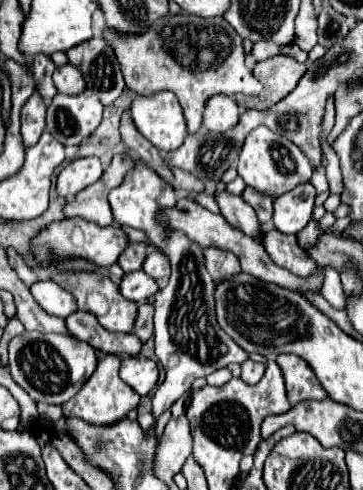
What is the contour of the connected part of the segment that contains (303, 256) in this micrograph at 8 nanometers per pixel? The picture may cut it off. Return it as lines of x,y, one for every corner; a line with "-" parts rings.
274,229
262,235
262,245
276,265
288,269
298,277
310,277
318,269
318,263
312,261
308,253
298,247
296,235
282,235

